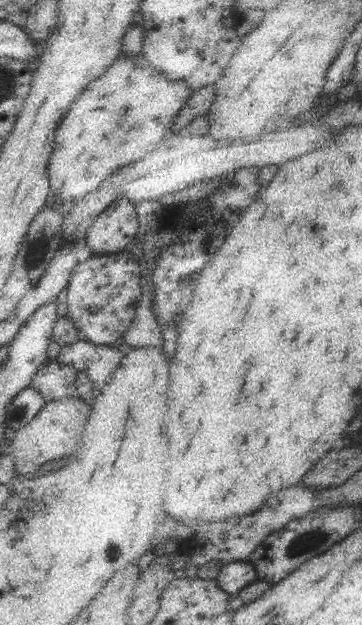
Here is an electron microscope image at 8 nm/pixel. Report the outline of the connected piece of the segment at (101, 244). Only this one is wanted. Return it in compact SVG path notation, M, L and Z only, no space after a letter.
M128 198L115 200L94 220L84 240L88 254L105 255L128 250L139 230L136 204Z

